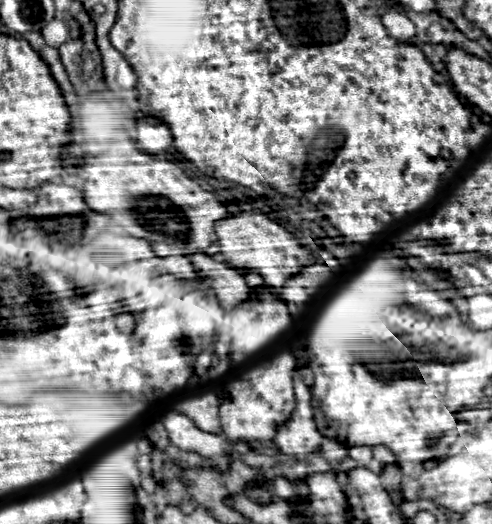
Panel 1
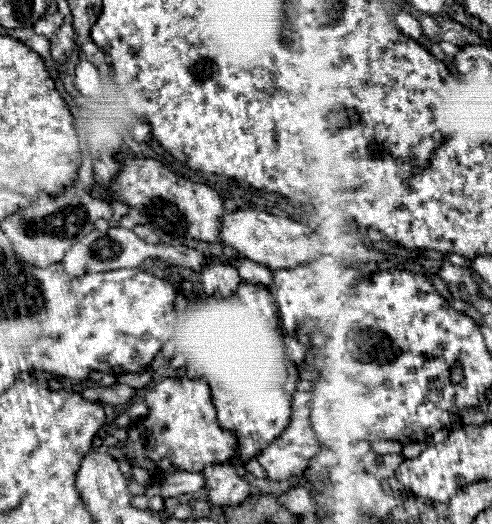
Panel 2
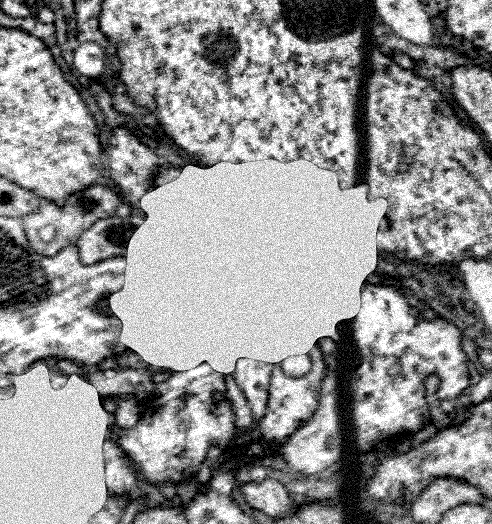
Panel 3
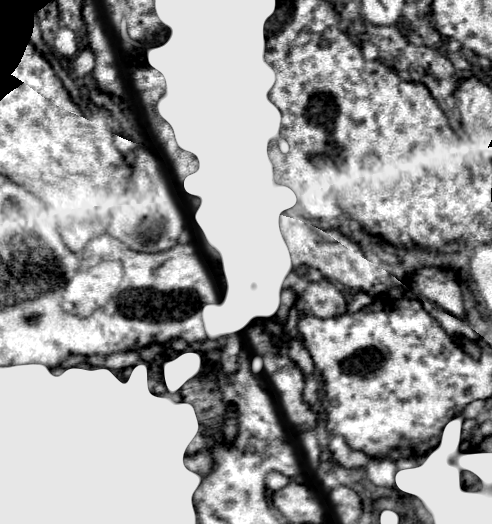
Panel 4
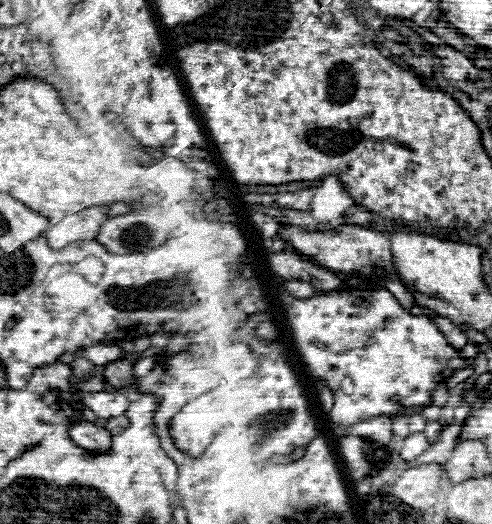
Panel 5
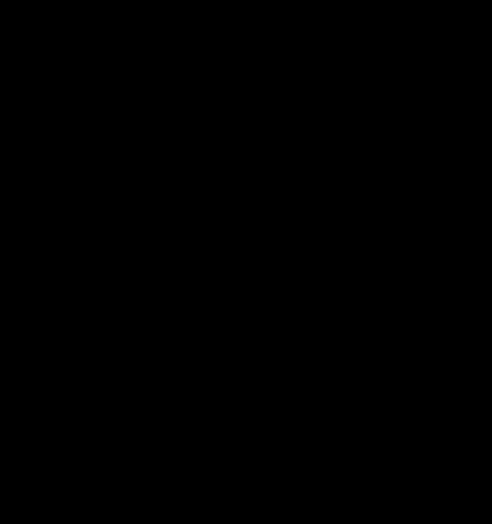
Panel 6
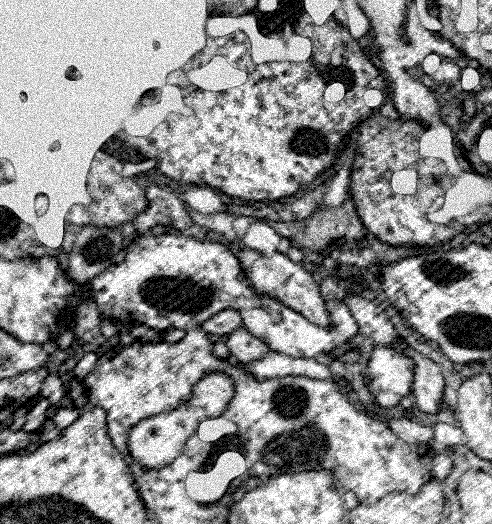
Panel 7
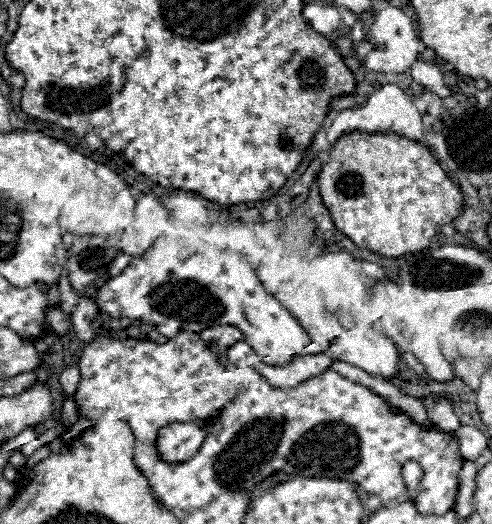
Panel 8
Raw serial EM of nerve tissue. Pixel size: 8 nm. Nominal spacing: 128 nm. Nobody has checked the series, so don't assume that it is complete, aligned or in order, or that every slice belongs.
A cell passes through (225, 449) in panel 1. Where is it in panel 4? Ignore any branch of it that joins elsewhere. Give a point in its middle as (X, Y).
(303, 505)

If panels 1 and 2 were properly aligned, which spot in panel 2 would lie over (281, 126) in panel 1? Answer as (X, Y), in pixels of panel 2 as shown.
(288, 135)

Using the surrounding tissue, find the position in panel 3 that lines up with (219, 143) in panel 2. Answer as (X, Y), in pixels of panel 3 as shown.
(242, 132)

